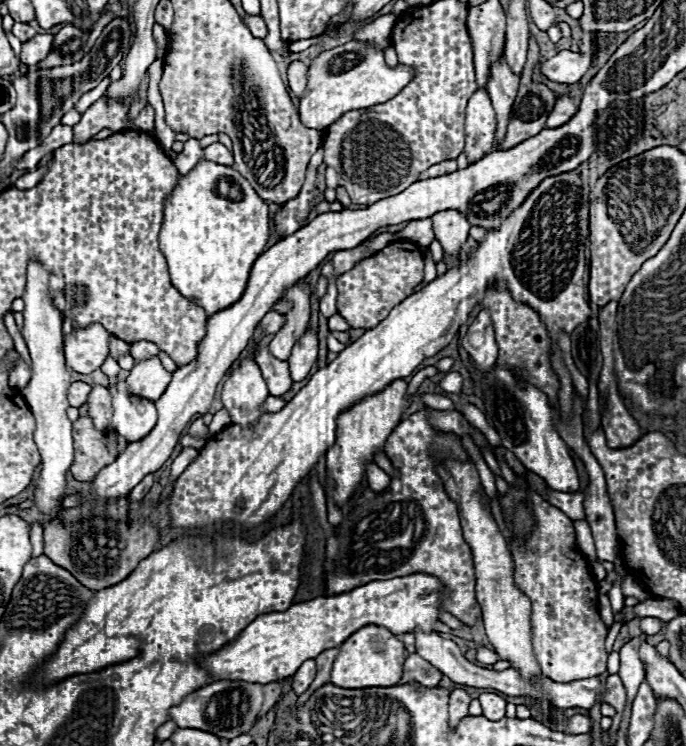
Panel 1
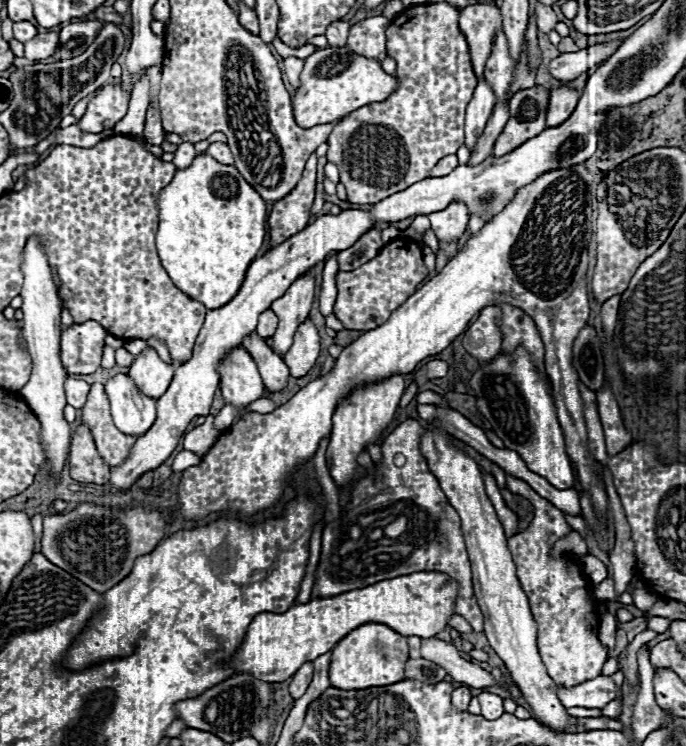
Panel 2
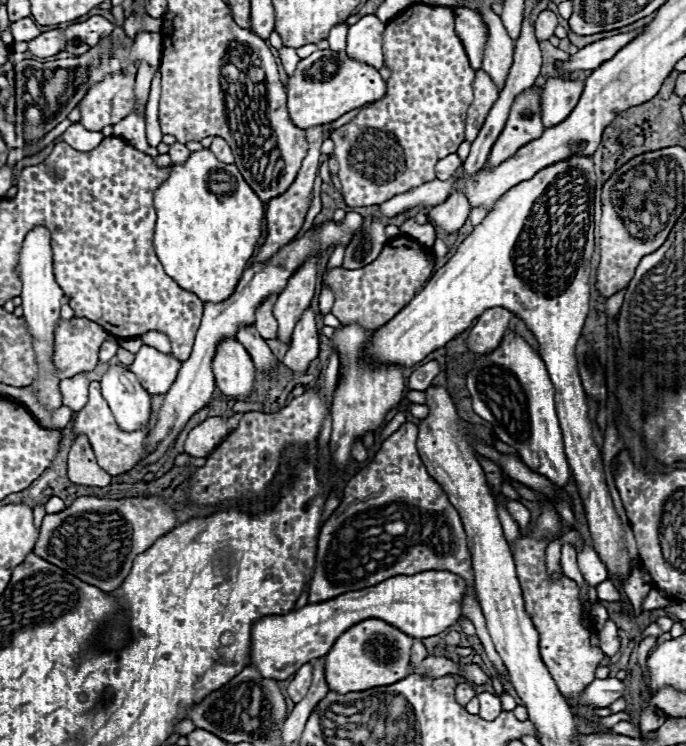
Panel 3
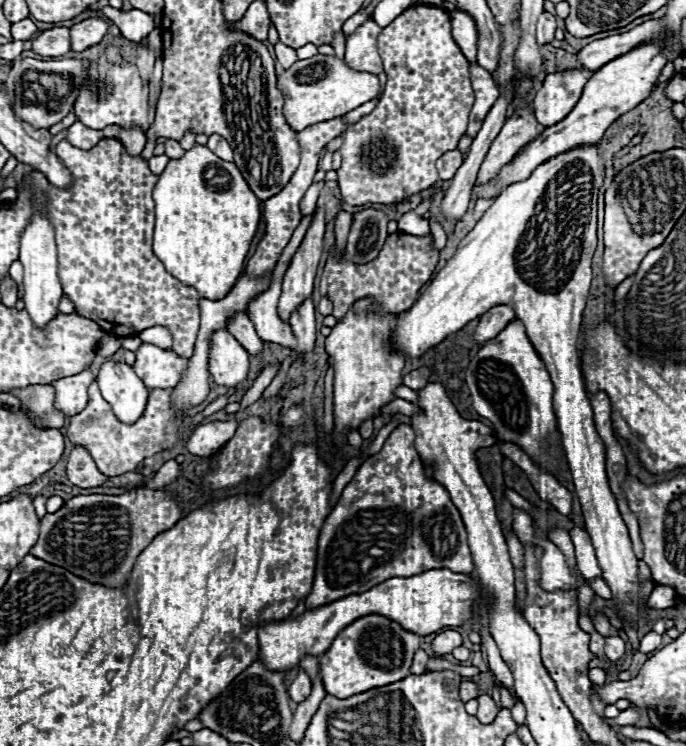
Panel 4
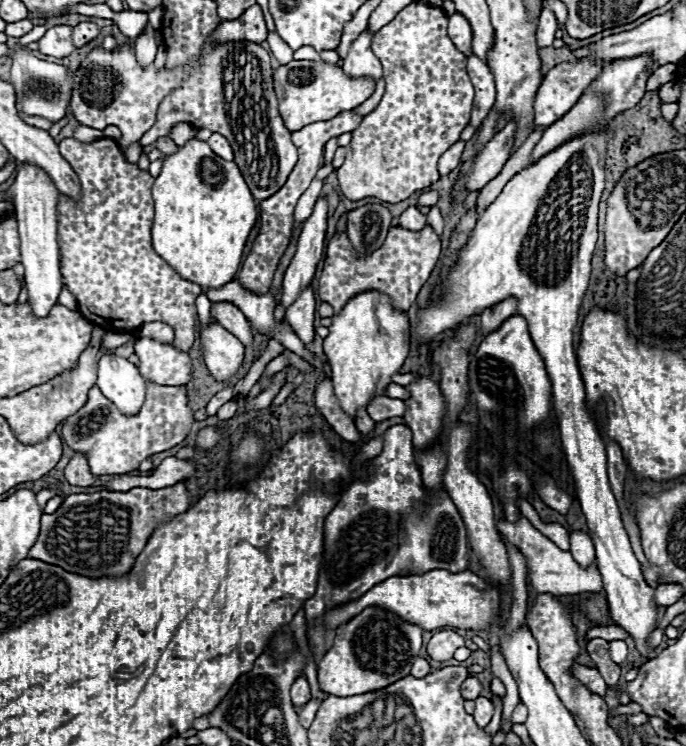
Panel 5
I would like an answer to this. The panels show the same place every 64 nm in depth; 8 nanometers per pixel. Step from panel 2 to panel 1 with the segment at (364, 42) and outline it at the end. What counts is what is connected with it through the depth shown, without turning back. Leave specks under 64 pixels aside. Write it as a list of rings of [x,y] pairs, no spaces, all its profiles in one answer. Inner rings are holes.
[[[386,14],[386,16],[380,16],[376,20],[372,20],[370,24],[366,24],[362,30],[356,32],[354,40],[362,40],[362,42],[372,42],[380,48],[388,48],[390,46],[390,32],[396,24],[396,16],[394,14]]]

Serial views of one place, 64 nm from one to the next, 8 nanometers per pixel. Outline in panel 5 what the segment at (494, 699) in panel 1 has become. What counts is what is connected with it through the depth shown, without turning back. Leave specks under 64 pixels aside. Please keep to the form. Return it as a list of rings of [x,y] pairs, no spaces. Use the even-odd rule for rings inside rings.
[[[476,698],[476,710],[474,710],[474,720],[476,720],[476,724],[480,726],[480,728],[484,728],[484,726],[488,726],[490,724],[490,720],[492,720],[492,714],[494,714],[494,706],[492,706],[492,702],[488,700],[488,698]]]

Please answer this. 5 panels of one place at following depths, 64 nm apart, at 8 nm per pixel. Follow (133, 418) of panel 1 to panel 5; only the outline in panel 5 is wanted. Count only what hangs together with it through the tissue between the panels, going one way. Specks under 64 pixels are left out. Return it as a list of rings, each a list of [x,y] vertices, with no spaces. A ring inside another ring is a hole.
[[[104,354],[98,362],[98,388],[124,416],[140,412],[146,398],[146,380],[126,358]]]

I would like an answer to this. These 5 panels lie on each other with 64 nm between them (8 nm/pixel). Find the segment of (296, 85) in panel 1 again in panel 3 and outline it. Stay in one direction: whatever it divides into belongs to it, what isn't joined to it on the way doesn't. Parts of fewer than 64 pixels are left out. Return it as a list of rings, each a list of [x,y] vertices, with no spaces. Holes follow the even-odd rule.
[[[282,48],[280,50],[280,60],[282,60],[282,66],[284,66],[284,70],[286,70],[288,76],[292,76],[296,72],[296,66],[300,62],[300,58],[296,56],[294,48]]]

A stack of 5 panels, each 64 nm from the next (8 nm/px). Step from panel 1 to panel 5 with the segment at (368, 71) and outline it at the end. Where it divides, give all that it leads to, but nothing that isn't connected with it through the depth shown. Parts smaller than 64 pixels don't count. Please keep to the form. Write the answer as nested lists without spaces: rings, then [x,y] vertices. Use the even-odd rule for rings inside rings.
[[[292,60],[286,66],[274,70],[274,90],[280,102],[280,116],[290,132],[296,132],[312,122],[330,120],[344,110],[354,110],[374,94],[376,82],[372,78],[352,78],[342,68],[330,62]]]

